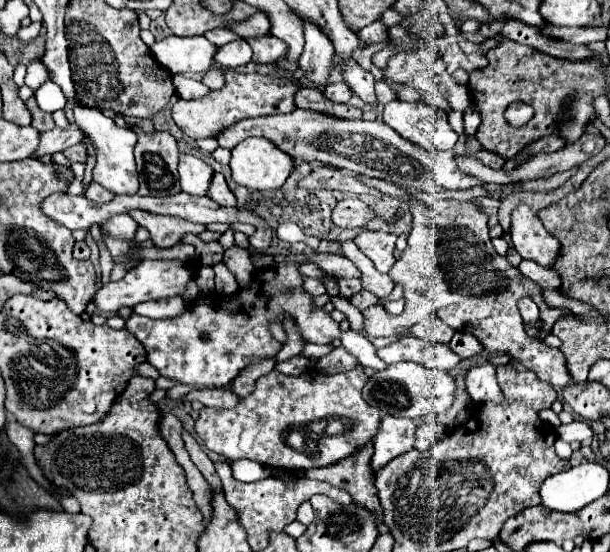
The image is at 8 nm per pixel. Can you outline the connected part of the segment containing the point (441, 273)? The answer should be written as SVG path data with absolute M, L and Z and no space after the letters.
M357 175L357 179L369 187L379 189L381 193L389 193L393 197L401 197L407 199L411 205L411 213L413 213L413 227L409 233L409 247L401 253L401 257L395 261L395 265L389 271L389 277L397 283L403 285L403 297L405 297L405 311L399 317L386 315L386 310L382 305L374 305L362 312L365 321L363 321L363 331L371 337L391 337L395 333L397 327L411 327L415 323L419 323L419 319L427 317L429 313L437 313L441 317L443 323L463 331L463 333L471 333L475 335L481 345L491 351L491 353L505 353L509 357L513 357L515 361L519 361L523 367L531 369L533 373L537 373L537 377L541 381L551 383L557 391L571 383L567 371L565 371L565 359L559 353L559 349L547 347L545 343L541 343L539 339L533 339L525 333L523 327L523 319L519 315L517 309L517 301L521 297L533 295L535 291L543 293L541 287L537 283L533 283L531 279L527 279L525 275L519 273L517 267L509 265L507 257L501 257L495 253L493 245L491 245L491 237L489 237L489 227L487 227L487 219L489 215L475 203L475 201L455 201L455 199L445 199L439 201L437 205L429 205L421 199L417 199L413 193L409 193L407 189L385 181L385 179L373 179L367 175Z

